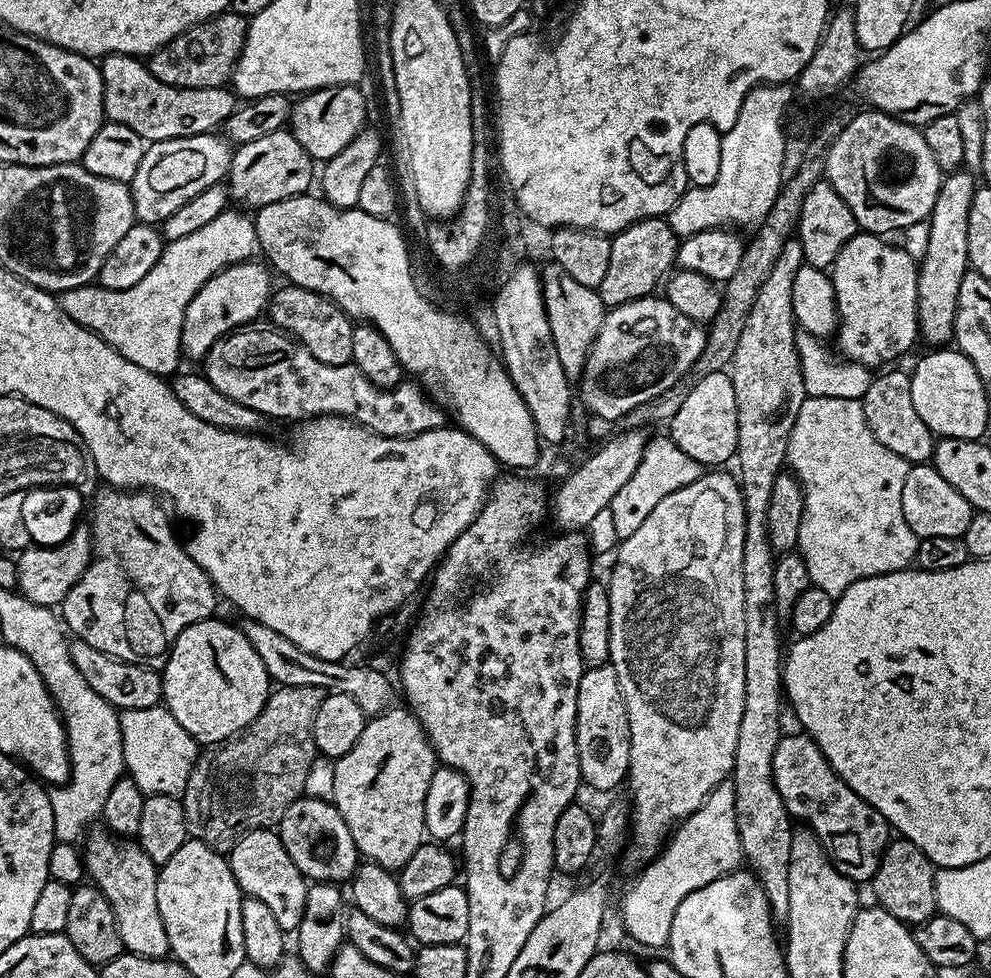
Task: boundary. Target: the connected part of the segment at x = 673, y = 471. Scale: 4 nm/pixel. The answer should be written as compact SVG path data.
M671 435L656 436L653 440L651 437L645 443L642 462L638 462L634 478L630 478L630 482L626 482L626 486L622 486L622 490L618 490L618 494L614 494L614 498L608 503L607 515L612 516L612 532L616 535L615 539L621 541L630 538L630 534L634 534L634 530L638 530L638 526L646 522L646 514L650 514L650 510L654 510L654 506L658 506L658 502L662 502L666 494L674 494L674 490L690 486L690 482L703 476L705 471L705 465L694 462L690 454L685 454L672 441Z

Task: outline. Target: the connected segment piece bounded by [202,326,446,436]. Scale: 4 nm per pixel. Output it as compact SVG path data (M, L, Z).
M245 326L228 333L204 355L202 375L226 398L234 398L234 402L242 402L242 406L250 406L250 410L258 410L273 421L342 416L383 436L413 436L445 423L440 405L429 399L419 384L401 382L395 388L379 388L353 363L326 366L306 346L275 327L256 327Z

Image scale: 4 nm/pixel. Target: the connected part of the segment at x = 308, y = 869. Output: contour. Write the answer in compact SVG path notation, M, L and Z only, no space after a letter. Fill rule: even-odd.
M302 795L282 815L278 831L282 846L286 846L286 854L294 858L294 866L298 866L300 873L309 881L337 886L343 885L343 880L344 883L351 881L356 872L358 853L346 822L342 822L342 814L338 814L331 800Z

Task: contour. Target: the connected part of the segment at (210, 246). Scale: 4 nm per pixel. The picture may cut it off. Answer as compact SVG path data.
M223 212L195 234L167 241L162 258L154 262L153 269L142 282L130 286L130 290L108 290L108 337L105 342L114 346L122 358L165 378L181 367L183 322L194 294L198 294L214 274L241 264L243 260L251 260L260 252L255 219L248 217L247 220L243 216L245 213L240 212Z

